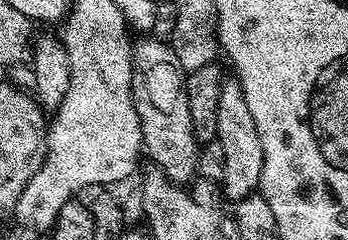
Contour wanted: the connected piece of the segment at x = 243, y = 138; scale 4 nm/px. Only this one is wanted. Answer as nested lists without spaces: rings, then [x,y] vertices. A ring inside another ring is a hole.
[[[236,77],[224,79],[219,88],[219,108],[215,111],[216,141],[223,144],[223,176],[220,187],[224,197],[236,204],[241,198],[254,193],[261,184],[263,168],[263,144],[259,144],[259,132],[255,132],[255,120],[247,108],[243,88]]]

